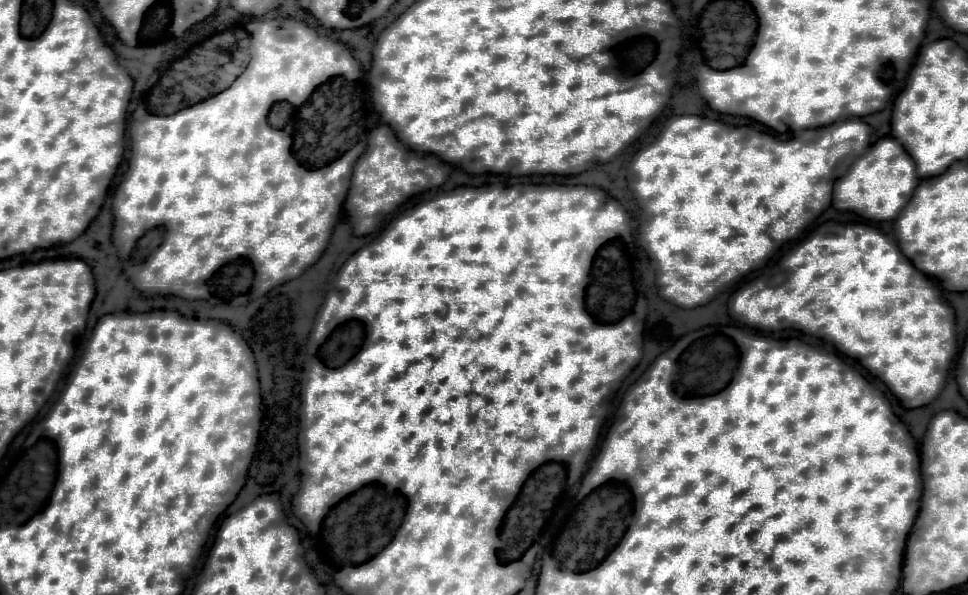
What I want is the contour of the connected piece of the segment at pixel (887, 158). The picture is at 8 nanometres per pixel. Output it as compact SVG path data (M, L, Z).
M882 138L870 152L860 156L848 174L848 180L836 180L832 192L832 204L836 210L856 212L858 216L874 222L894 220L902 206L912 196L916 188L918 176L912 158L904 152L904 148L894 138Z

